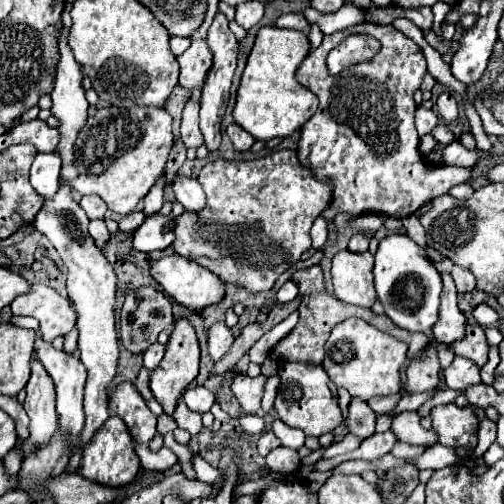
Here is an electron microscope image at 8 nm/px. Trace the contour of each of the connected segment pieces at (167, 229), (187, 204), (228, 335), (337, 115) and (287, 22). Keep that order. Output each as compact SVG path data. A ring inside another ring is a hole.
M154 214L134 232L134 248L140 252L166 250L174 242L174 218Z
M176 176L172 188L174 188L176 200L184 206L184 210L200 212L206 206L206 194L204 194L204 190L202 190L198 180Z
M218 322L210 328L208 332L208 350L210 350L210 356L214 362L222 360L224 354L230 350L234 342L234 336L232 336L232 330L224 324L224 322Z
M360 22L324 36L322 44L312 50L298 68L296 78L320 100L316 114L302 126L298 158L302 166L314 170L318 180L330 180L334 184L332 208L322 214L326 220L330 220L330 236L322 248L328 248L336 242L336 228L332 220L338 212L374 212L406 218L472 176L472 168L446 164L426 166L418 152L420 138L414 126L414 92L420 88L424 74L426 60L422 50L392 24L380 26L372 22ZM360 32L382 42L378 56L374 56L370 62L360 62L346 68L338 76L330 76L326 68L328 52L348 34Z
M290 12L290 14L282 14L276 20L278 28L296 28L296 30L304 30L302 28L302 14L300 12Z

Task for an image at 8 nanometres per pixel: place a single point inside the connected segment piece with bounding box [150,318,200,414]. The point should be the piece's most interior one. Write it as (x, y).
(180, 364)

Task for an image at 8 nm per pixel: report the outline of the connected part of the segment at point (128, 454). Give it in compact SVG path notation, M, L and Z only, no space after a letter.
M110 416L106 426L102 426L102 430L86 446L86 450L82 454L80 474L92 482L98 482L98 484L104 484L110 488L124 488L136 478L138 472L140 472L140 458L134 452L134 442L128 434L126 424L118 416Z

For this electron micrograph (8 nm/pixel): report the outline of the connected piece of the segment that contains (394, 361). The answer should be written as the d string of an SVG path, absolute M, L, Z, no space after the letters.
M348 318L334 326L326 342L326 356L322 366L338 388L346 388L352 398L366 402L374 396L390 396L400 392L400 364L406 360L406 350L408 346L404 342L380 332L362 318Z

